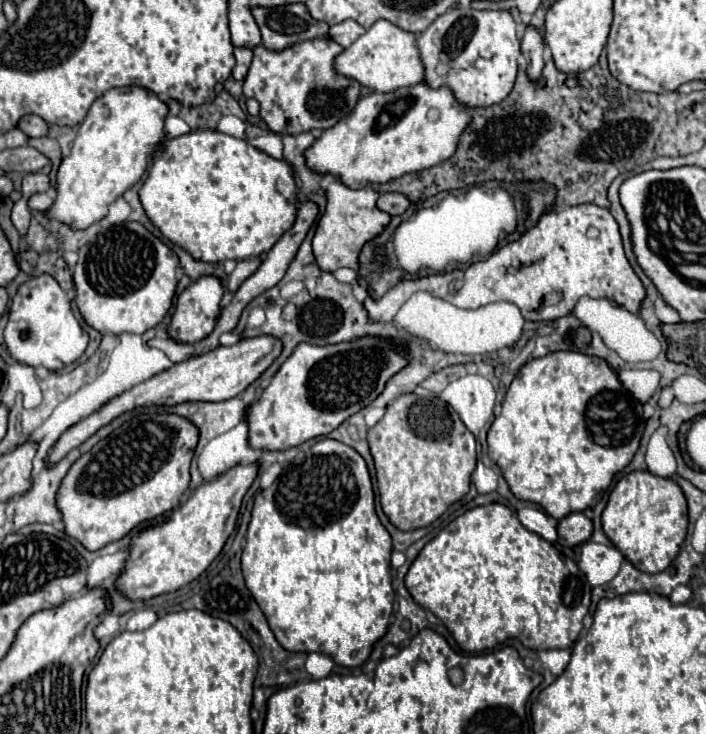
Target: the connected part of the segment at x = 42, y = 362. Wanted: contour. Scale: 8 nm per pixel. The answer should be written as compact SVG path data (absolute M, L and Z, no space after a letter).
M44 273L22 283L12 297L8 323L4 329L4 343L12 359L30 367L46 367L48 371L56 371L80 359L88 345L88 335L74 317L68 295L52 275Z

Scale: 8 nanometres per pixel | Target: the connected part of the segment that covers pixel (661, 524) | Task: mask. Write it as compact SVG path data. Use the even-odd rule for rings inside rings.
M632 471L618 479L602 511L602 529L614 547L640 571L660 573L680 553L688 527L684 493L672 479Z

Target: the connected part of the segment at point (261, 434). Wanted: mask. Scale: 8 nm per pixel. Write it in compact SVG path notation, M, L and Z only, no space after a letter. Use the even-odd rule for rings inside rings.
M372 337L326 347L300 343L280 365L258 401L246 409L250 447L284 451L332 433L382 393L386 381L408 363L404 353L402 347L396 349L390 341L372 341Z

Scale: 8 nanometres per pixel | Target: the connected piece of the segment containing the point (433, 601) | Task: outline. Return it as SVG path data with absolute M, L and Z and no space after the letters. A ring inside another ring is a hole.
M500 503L466 511L428 541L406 573L406 589L418 605L430 609L444 621L458 647L468 653L494 649L506 639L518 639L524 647L534 651L568 649L568 645L576 641L582 619L590 607L590 585L578 565L552 543L524 529L516 513Z

